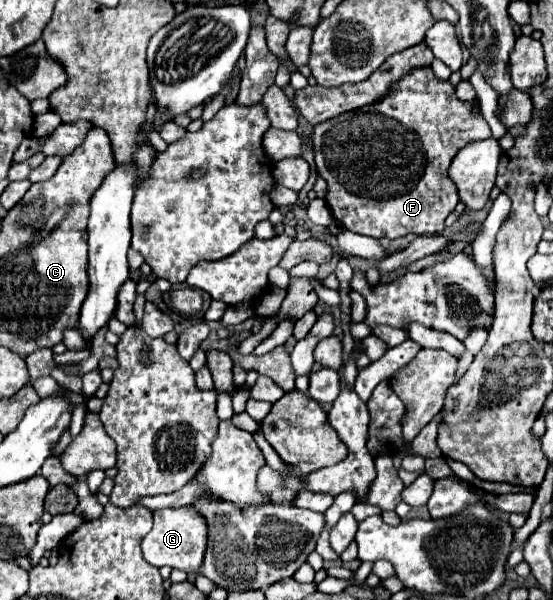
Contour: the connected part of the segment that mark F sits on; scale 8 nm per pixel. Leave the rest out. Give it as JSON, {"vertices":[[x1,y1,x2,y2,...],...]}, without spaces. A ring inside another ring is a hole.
{"vertices":[[414,69,408,77,404,77,402,81,398,81,392,91,388,93,388,97,384,97,384,101,378,101,376,105,366,105,358,111,348,111,344,115,338,115,334,119,322,121,314,127,312,133,312,143,314,143,314,157,316,157,316,167,320,177,326,179,328,183,328,195,326,195,326,203,332,211,334,221,342,223,348,231,358,233,358,235,368,235,368,237,376,237,376,239,398,239,404,237,408,233,442,233,444,231,444,221,446,217,454,211,454,207,458,205,458,191,456,185,448,179,448,165,450,161,456,157,456,153,468,145,468,141,480,141,480,139,488,139,490,137,490,127,484,121,484,117,480,113,474,111,472,103,462,103,456,99,454,87,448,81,438,81,432,73,432,69]]}

